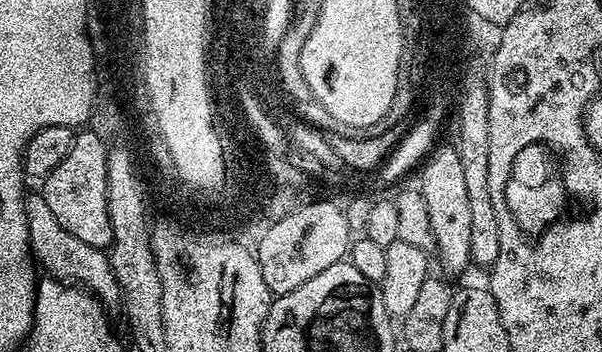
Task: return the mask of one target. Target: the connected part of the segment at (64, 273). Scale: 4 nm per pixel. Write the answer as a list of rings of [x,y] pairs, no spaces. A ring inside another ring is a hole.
[[[41,192],[29,194],[25,198],[24,210],[27,217],[27,231],[29,250],[33,258],[44,265],[51,278],[65,283],[84,286],[101,304],[108,307],[114,307],[121,300],[120,288],[118,287],[117,277],[113,273],[112,264],[109,262],[105,250],[92,247],[88,243],[82,242],[71,235],[60,223],[58,219],[51,214],[50,207]],[[108,275],[112,279],[112,297],[108,299]]]

